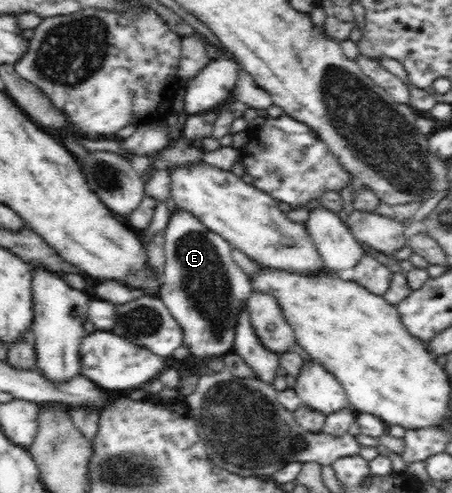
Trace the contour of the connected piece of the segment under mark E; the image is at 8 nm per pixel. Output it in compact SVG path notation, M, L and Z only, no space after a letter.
M178 207L176 213L170 213L164 231L165 266L159 297L183 329L183 343L197 363L196 369L204 374L206 364L233 351L241 310L253 290L252 280L231 258L230 242L211 232L188 209Z

